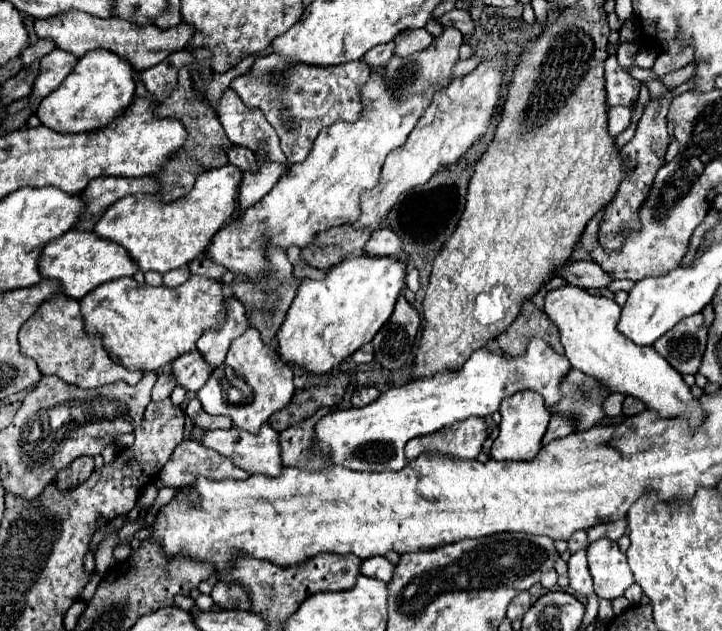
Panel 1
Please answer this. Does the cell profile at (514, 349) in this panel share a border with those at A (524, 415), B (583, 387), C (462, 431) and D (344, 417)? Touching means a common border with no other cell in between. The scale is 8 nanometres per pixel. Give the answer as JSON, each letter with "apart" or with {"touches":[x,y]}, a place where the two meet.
{"A":"apart","B":"apart","C":"apart","D":{"touches":[527,345]}}

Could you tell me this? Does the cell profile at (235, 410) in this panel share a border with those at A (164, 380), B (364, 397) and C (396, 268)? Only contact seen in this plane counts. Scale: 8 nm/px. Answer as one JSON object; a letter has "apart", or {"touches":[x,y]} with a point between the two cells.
{"A":"apart","B":"apart","C":{"touches":[279,356]}}

